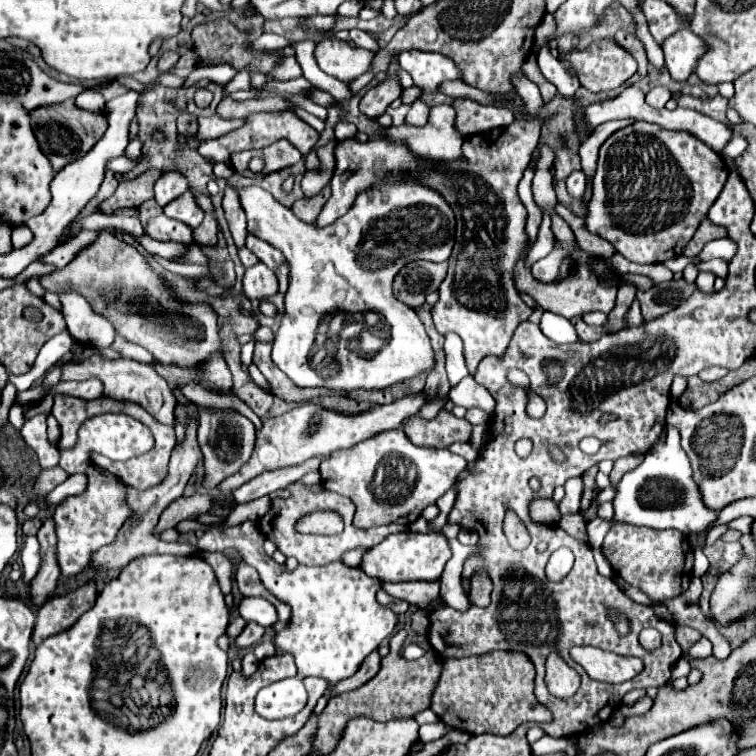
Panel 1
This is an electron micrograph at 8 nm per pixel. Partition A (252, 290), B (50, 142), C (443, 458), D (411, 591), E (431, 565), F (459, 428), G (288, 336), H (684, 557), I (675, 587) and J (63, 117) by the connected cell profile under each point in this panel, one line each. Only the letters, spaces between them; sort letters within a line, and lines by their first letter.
A
B J
C
D
E
F
G
H I

